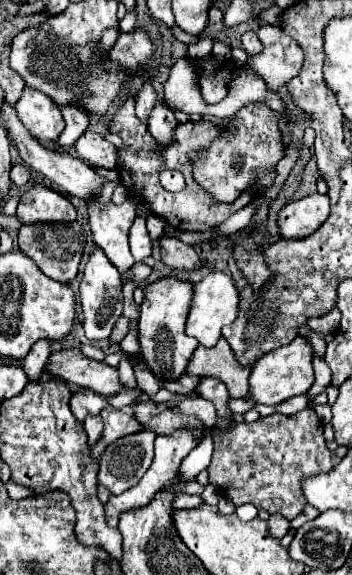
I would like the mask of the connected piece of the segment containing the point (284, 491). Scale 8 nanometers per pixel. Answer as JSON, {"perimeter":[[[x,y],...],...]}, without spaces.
{"perimeter":[[[312,407],[290,417],[276,413],[254,423],[234,423],[228,431],[214,429],[214,457],[208,467],[210,483],[232,499],[236,507],[252,503],[268,513],[282,513],[292,521],[306,505],[298,481],[330,469],[332,453],[326,447],[324,423]]]}

